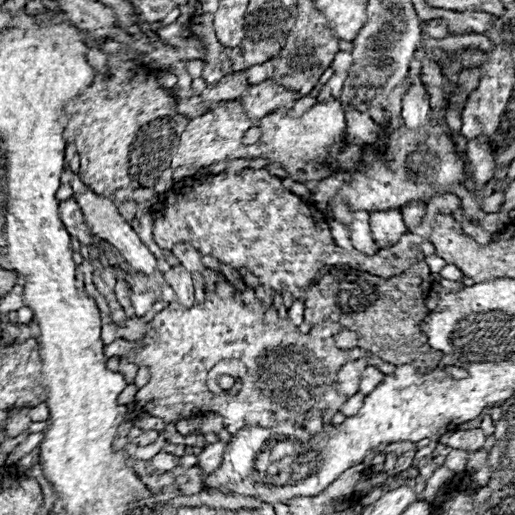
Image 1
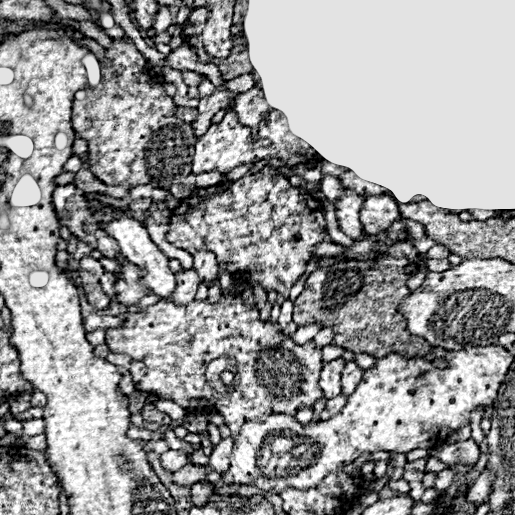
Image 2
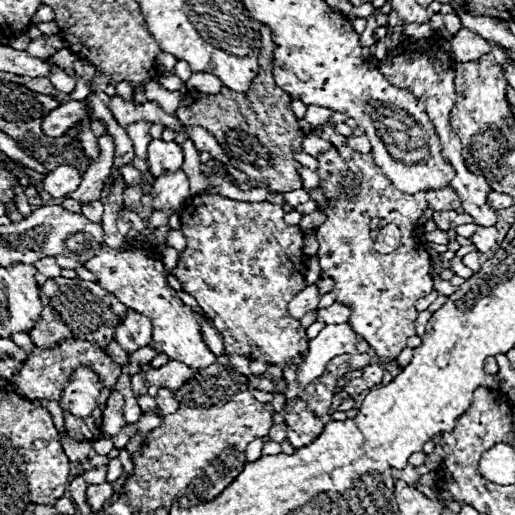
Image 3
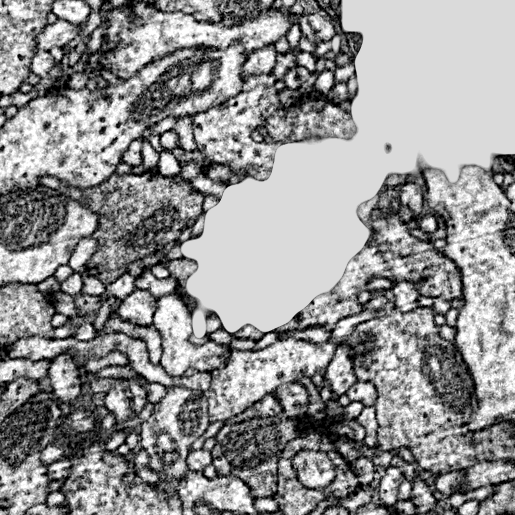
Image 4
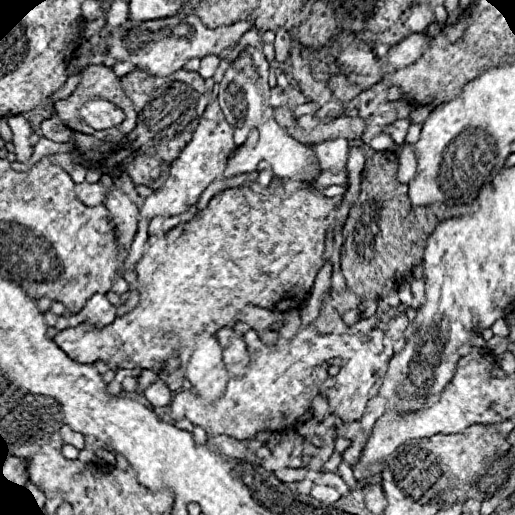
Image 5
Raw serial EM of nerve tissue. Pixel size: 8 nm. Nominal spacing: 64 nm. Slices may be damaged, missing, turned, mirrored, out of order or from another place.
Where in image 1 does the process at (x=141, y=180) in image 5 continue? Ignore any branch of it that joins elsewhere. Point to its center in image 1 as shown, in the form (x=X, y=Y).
(x=266, y=98)

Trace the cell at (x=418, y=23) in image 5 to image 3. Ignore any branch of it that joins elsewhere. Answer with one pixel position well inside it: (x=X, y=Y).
(x=64, y=82)

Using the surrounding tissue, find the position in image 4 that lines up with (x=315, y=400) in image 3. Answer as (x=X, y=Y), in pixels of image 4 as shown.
(x=415, y=258)

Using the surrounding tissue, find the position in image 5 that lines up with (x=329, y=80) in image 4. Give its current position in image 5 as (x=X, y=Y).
(x=292, y=449)

